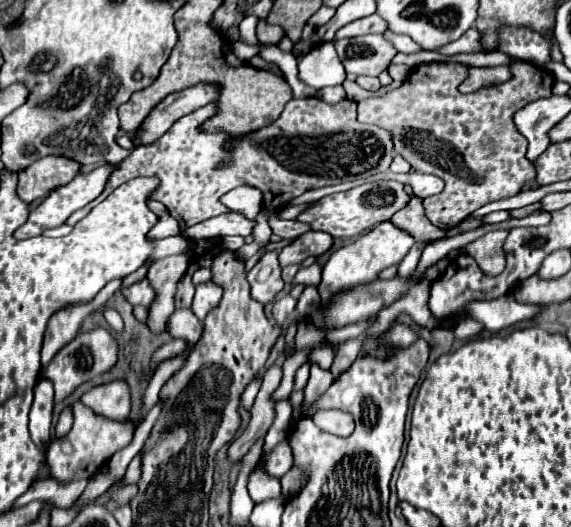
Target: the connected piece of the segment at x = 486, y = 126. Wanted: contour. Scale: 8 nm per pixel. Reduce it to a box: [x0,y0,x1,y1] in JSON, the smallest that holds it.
[358,61,552,230]

